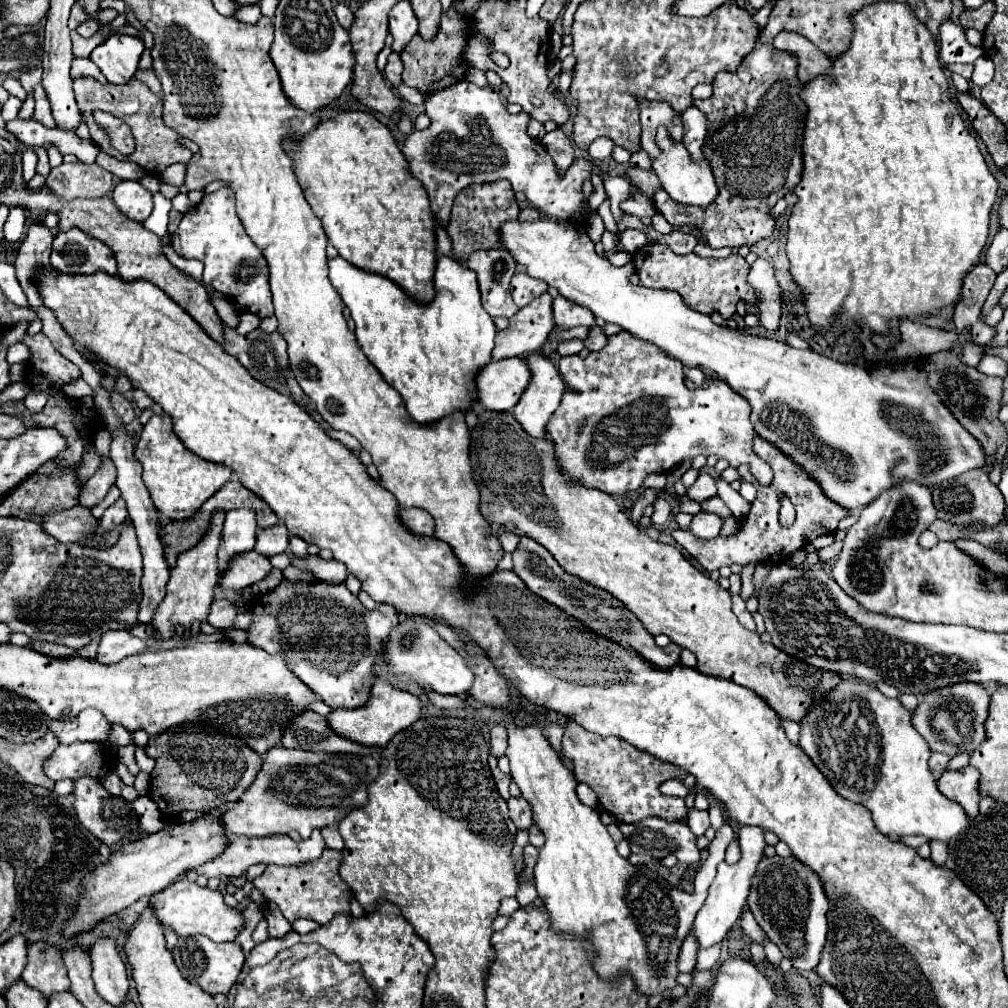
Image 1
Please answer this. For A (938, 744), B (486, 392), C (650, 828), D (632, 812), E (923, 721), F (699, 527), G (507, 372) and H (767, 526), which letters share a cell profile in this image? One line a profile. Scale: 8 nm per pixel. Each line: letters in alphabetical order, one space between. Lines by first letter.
A E
B G
C
D
F
H

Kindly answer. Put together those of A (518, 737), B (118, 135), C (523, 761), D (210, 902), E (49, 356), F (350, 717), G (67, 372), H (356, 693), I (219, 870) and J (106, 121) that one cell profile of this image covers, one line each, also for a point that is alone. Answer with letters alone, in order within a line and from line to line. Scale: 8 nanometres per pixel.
A C
B J
D
E G
F
H
I

